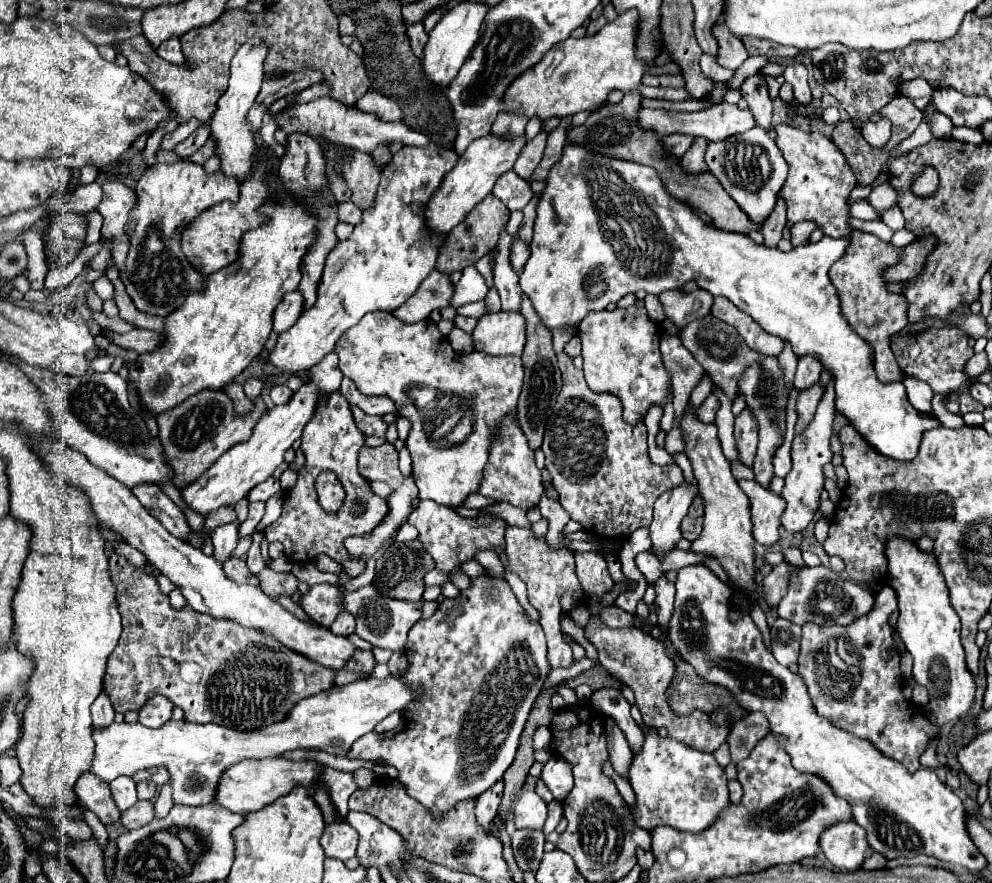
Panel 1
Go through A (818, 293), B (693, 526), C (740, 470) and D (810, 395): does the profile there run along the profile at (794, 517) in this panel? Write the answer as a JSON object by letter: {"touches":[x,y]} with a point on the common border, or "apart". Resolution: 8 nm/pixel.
{"A":{"touches":[833,396]},"B":"apart","C":"apart","D":{"touches":[814,414]}}

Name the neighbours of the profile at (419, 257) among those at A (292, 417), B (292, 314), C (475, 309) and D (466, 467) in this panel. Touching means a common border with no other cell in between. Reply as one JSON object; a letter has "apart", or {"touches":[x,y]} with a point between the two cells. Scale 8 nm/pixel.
{"A":{"touches":[320,360]},"B":{"touches":[293,324]},"C":"apart","D":{"touches":[358,322]}}

